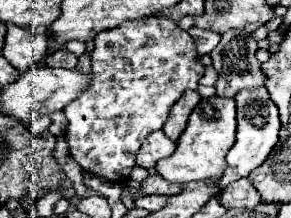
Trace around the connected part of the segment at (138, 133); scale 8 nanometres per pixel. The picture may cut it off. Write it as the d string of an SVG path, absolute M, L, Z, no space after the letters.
M149 17L147 21L125 21L123 25L99 33L95 37L95 49L91 53L93 77L81 97L65 105L63 113L69 119L65 139L69 143L71 157L83 171L99 175L103 179L123 183L135 165L135 153L149 133L161 129L169 117L173 103L185 89L197 89L199 79L205 75L205 67L199 61L193 37L179 29L179 25L167 17Z

